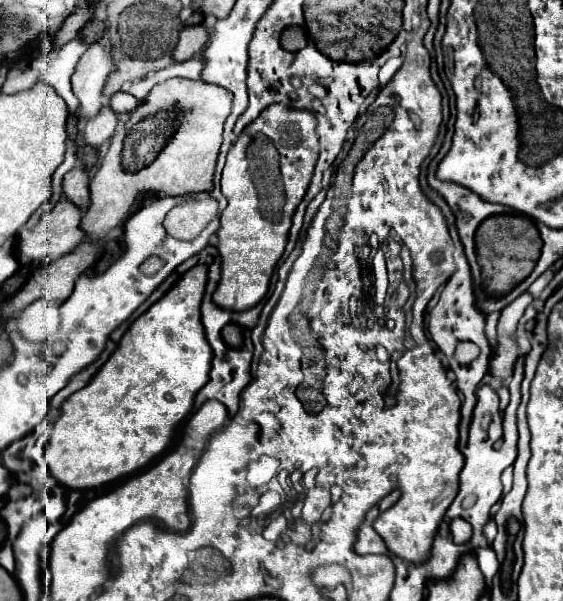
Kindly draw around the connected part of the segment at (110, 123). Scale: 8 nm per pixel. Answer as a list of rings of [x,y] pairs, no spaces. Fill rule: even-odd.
[[[109,105],[101,107],[101,111],[97,115],[93,115],[83,133],[85,133],[85,143],[87,145],[93,145],[93,147],[101,147],[105,141],[111,139],[111,135],[115,133],[115,127],[117,127],[119,119],[117,119],[117,113],[113,113],[113,109],[109,109]]]

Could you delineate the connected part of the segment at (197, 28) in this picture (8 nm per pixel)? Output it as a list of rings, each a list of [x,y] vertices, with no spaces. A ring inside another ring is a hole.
[[[203,23],[201,25],[193,25],[193,27],[185,27],[181,31],[179,43],[177,43],[175,51],[173,51],[175,61],[187,61],[193,55],[201,53],[205,49],[207,41],[209,41],[209,33],[207,33],[207,27]]]

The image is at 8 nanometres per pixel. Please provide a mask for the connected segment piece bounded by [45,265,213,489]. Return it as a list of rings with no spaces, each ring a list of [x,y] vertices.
[[[195,265],[189,269],[173,289],[169,289],[155,305],[133,321],[109,361],[99,369],[89,385],[73,393],[63,403],[61,417],[55,421],[49,445],[45,449],[51,475],[59,485],[69,489],[95,489],[147,467],[147,463],[167,449],[177,425],[191,413],[195,393],[209,377],[213,353],[205,341],[205,331],[199,317],[205,283],[205,265]]]

